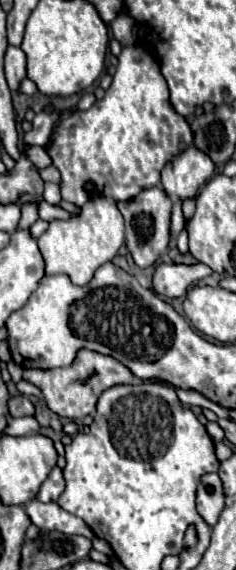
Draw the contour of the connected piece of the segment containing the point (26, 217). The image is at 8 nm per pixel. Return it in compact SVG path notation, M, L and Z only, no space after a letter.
M33 203L21 206L21 218L17 229L27 229L31 224L35 223L39 218L37 205Z

